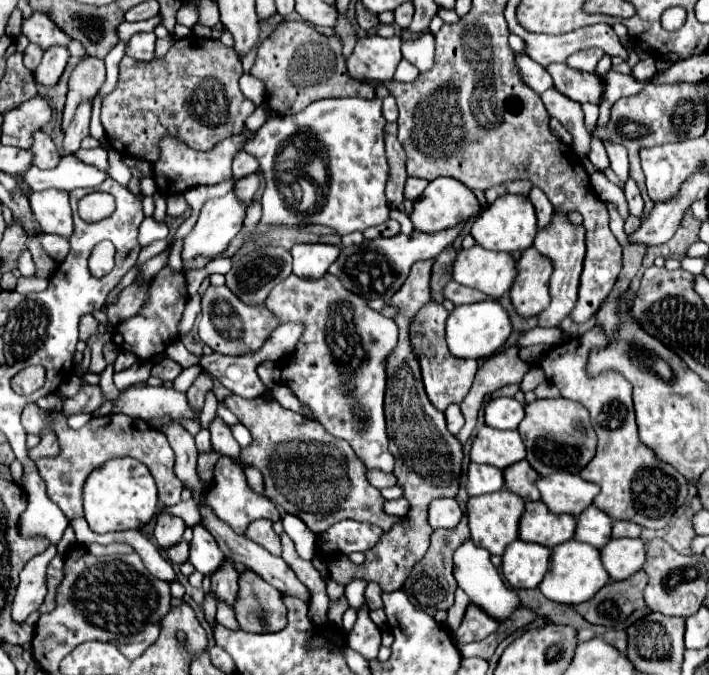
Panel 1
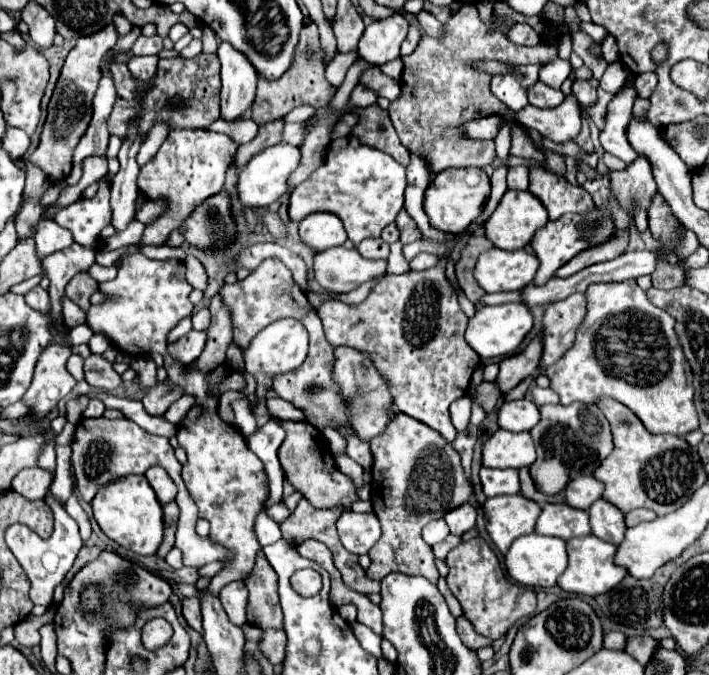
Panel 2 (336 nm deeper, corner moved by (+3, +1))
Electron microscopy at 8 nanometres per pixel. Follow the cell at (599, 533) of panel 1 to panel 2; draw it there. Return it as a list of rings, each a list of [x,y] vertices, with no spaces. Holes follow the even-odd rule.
[[[601,498],[589,508],[589,516],[591,516],[591,530],[597,538],[607,540],[611,544],[623,542],[627,526],[623,512],[615,504]]]

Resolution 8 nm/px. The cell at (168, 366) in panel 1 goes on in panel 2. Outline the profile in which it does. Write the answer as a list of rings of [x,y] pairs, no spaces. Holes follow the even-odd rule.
[[[191,330],[189,334],[181,336],[179,340],[169,344],[169,352],[175,360],[181,360],[183,364],[191,364],[193,360],[197,360],[205,348],[207,342],[207,332],[199,332],[199,330]]]

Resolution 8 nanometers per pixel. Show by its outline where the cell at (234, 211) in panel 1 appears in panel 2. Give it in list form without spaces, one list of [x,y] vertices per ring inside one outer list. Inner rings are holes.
[[[279,142],[275,146],[269,146],[265,150],[257,152],[239,174],[237,190],[239,190],[241,202],[247,208],[265,208],[265,206],[273,204],[275,200],[279,200],[289,190],[287,180],[289,180],[291,172],[299,166],[299,160],[301,160],[301,150],[297,146],[285,144],[285,142]]]

